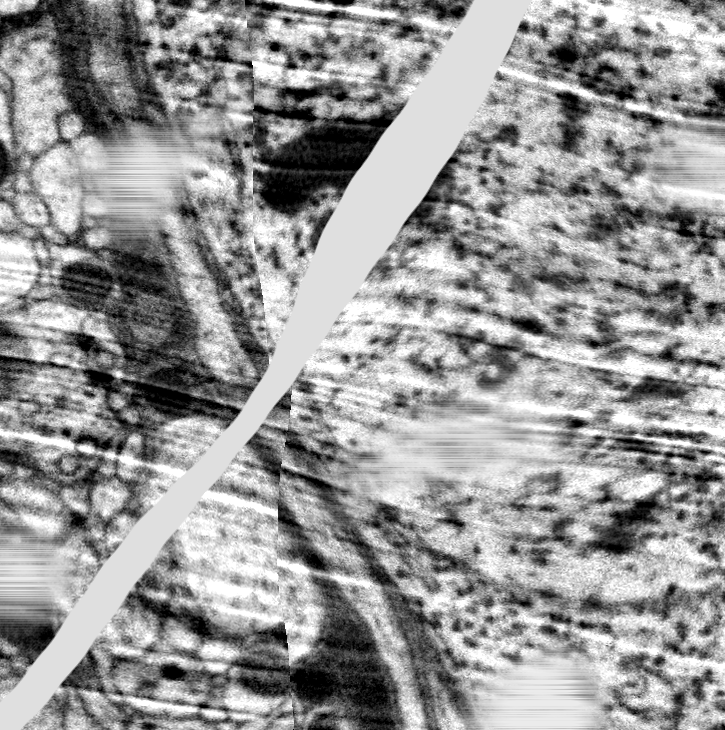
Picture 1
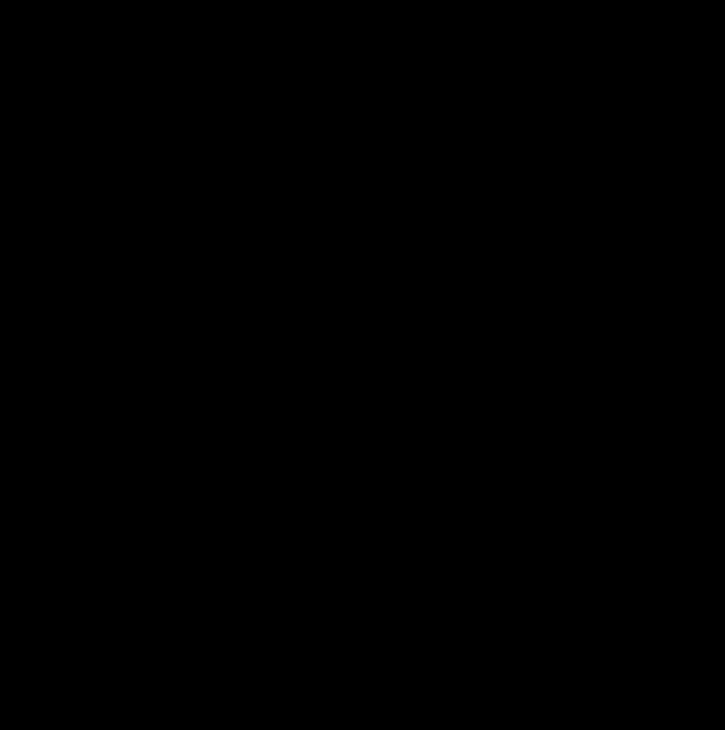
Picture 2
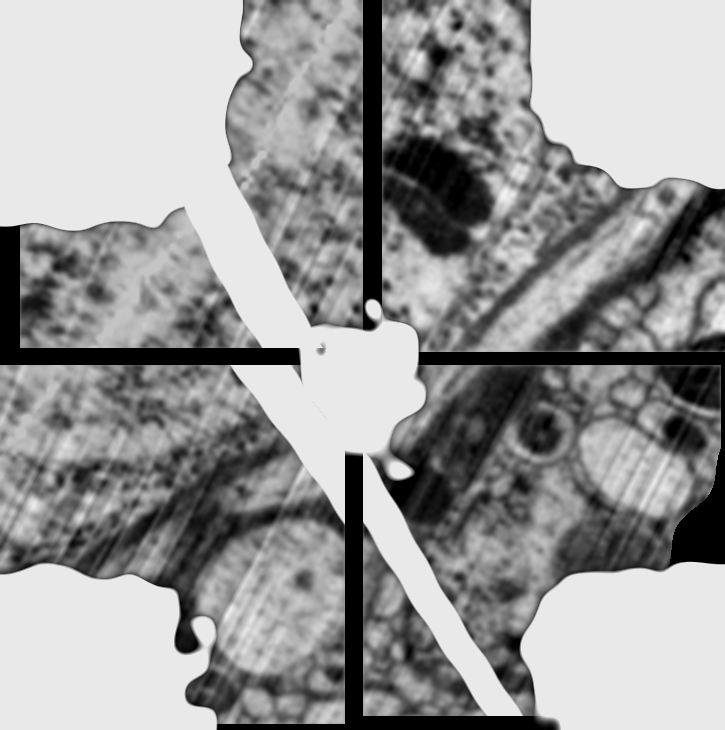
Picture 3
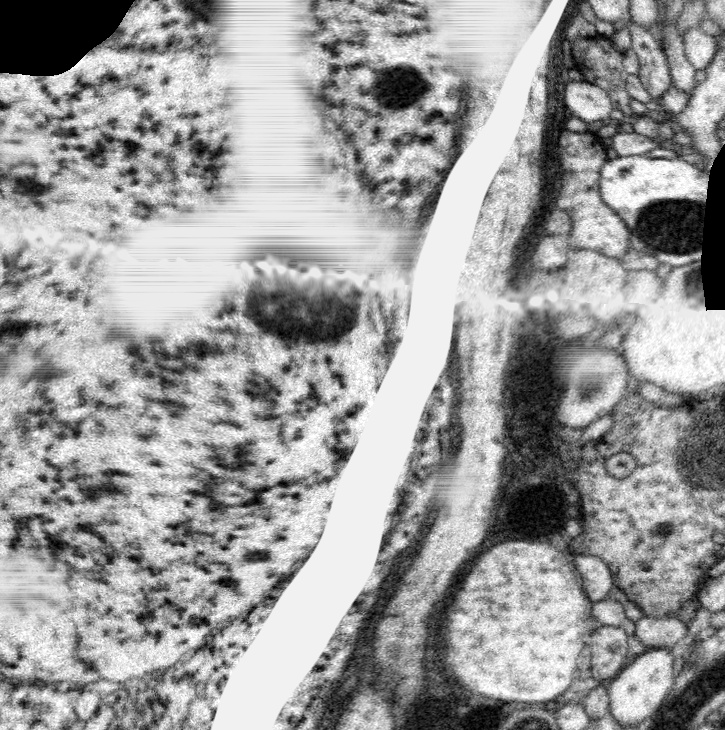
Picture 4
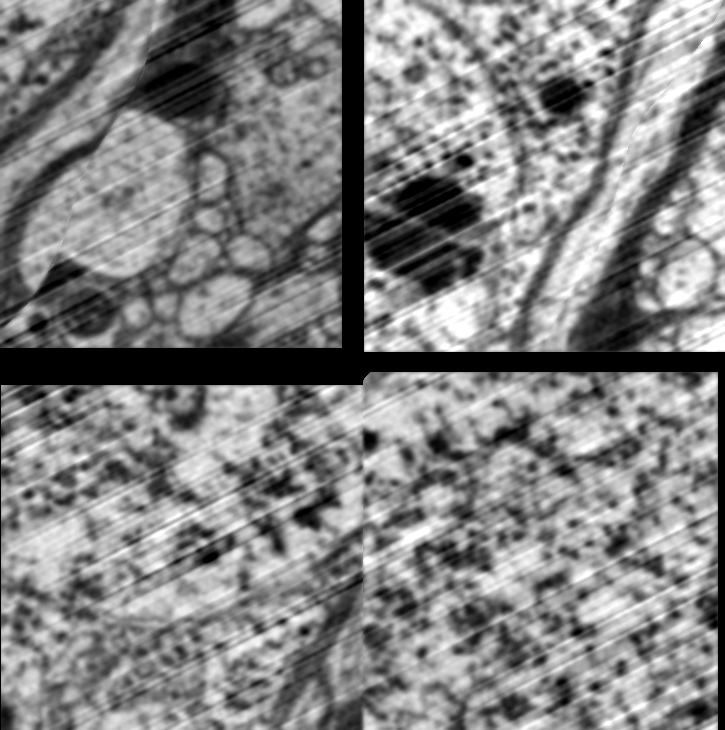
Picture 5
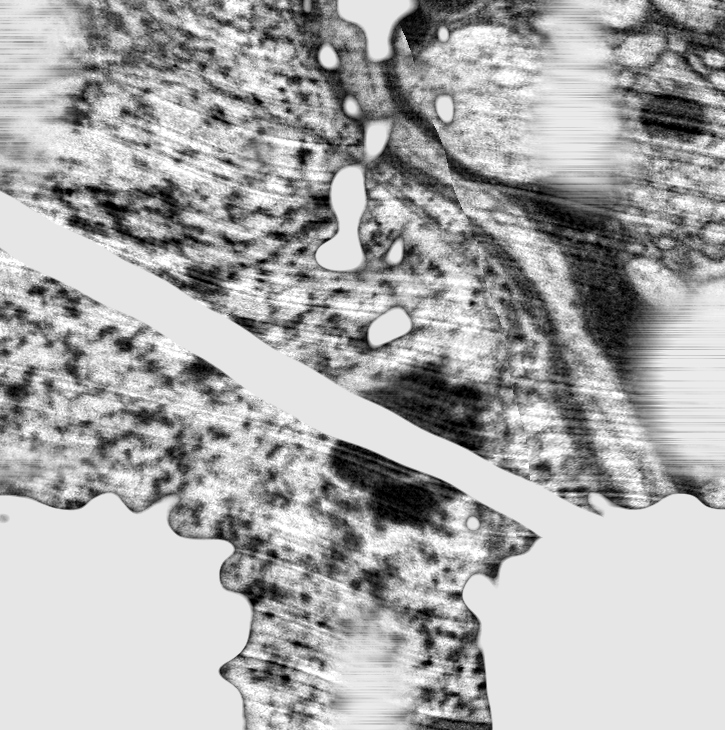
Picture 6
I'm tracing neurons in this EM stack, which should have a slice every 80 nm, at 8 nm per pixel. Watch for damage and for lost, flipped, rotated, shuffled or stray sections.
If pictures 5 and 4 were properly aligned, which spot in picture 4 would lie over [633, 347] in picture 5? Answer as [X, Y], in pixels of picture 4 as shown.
[564, 384]

